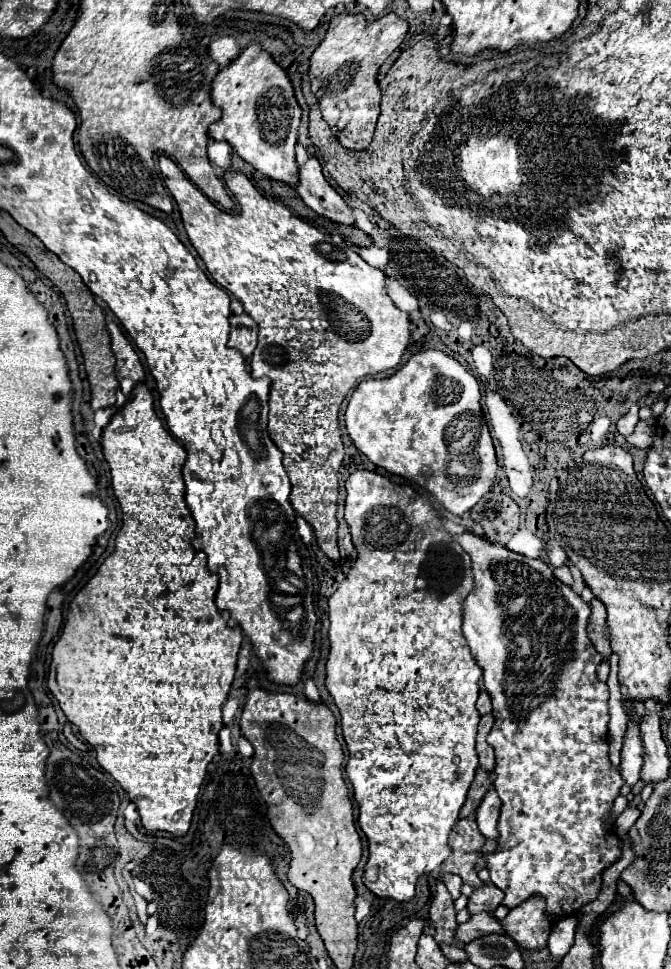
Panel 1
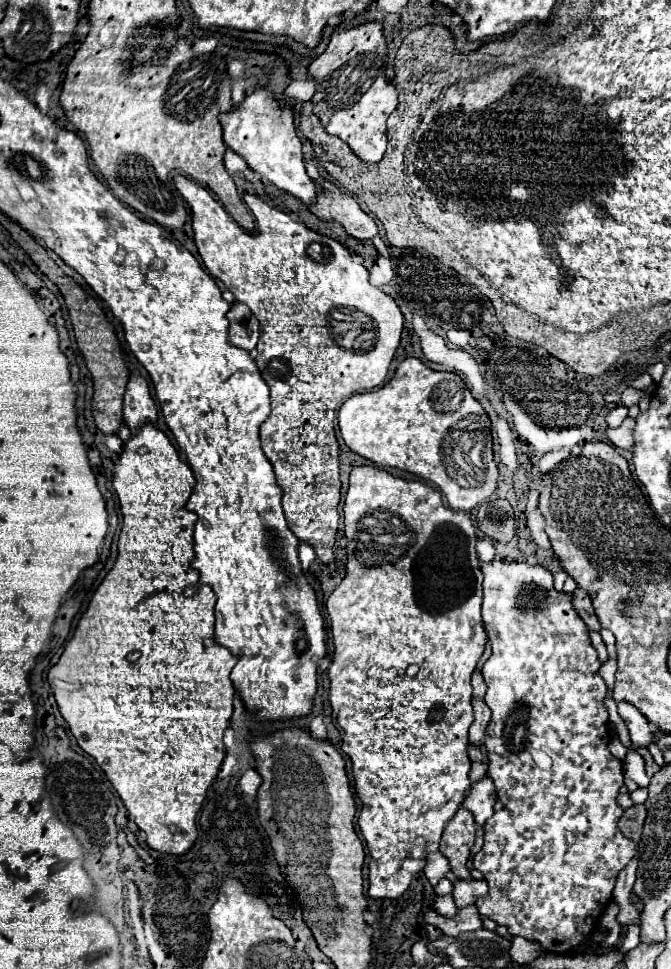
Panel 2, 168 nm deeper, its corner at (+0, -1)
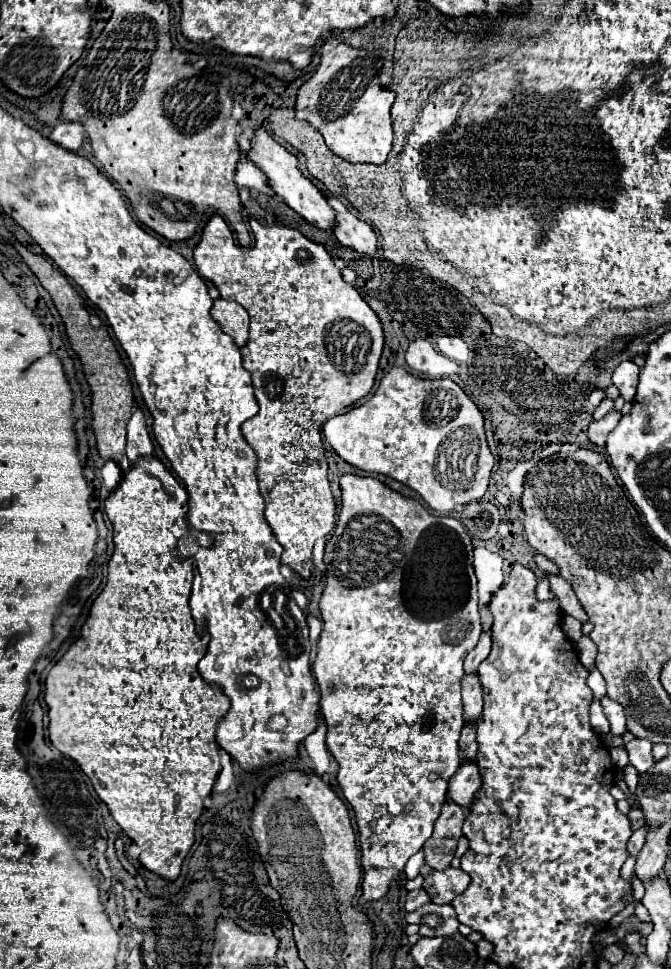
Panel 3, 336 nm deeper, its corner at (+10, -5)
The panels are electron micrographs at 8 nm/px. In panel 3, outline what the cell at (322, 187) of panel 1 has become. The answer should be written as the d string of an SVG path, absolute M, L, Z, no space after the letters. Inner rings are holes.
M338 212L336 214L336 226L334 236L344 248L352 248L362 256L374 256L376 254L376 234L370 224L356 218L352 212Z

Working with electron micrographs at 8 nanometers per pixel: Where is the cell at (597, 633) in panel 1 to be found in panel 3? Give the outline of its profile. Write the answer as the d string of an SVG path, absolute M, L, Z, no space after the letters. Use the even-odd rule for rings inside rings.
M548 574L548 582L550 582L552 594L554 594L554 596L558 598L558 602L560 602L562 612L574 616L574 618L580 620L580 622L586 622L588 616L586 616L586 612L582 610L582 606L580 606L580 602L578 602L572 586L570 586L562 576L554 576L554 574Z

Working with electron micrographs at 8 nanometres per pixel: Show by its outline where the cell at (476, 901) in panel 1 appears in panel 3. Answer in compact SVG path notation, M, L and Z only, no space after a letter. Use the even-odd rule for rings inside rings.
M460 868L432 870L424 876L422 888L428 892L434 904L450 904L458 894L462 894L470 884L470 876Z

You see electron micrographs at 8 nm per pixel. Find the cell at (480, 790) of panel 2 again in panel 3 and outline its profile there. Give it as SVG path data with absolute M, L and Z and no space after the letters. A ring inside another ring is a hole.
M462 760L460 768L450 780L448 796L462 808L470 808L474 794L478 792L478 786L480 786L480 772L476 766L476 760Z

